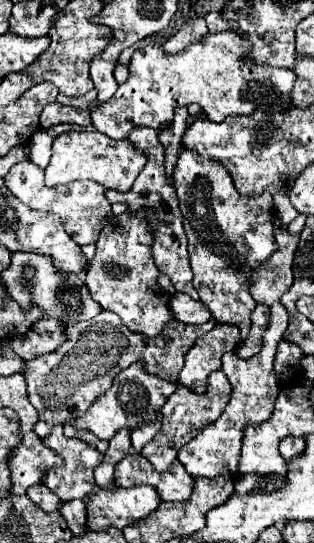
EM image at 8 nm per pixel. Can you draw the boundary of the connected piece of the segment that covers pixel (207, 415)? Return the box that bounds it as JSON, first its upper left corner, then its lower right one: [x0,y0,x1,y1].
[139,371,231,473]

